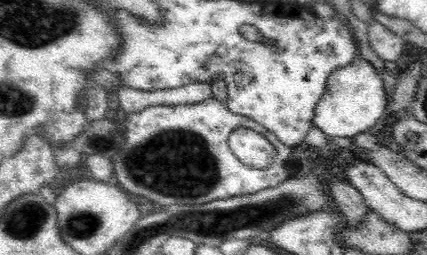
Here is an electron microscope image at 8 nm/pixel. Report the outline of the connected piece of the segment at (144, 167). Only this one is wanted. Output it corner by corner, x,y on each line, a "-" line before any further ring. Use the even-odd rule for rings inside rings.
208,98
197,104
150,106
140,113
127,115
125,122
124,142
111,161
114,169
111,181
124,192
143,196
162,208
173,204
198,206
221,198
249,195
276,186
290,176
288,162
293,159
292,147
282,144
275,134
251,118
233,114
224,101
-
242,126
263,134
275,148
275,161
266,169
246,166
230,148
230,134

